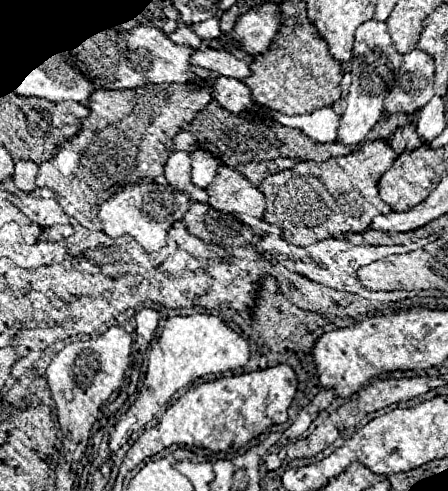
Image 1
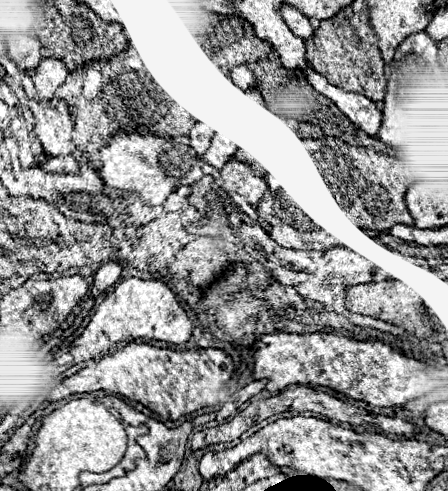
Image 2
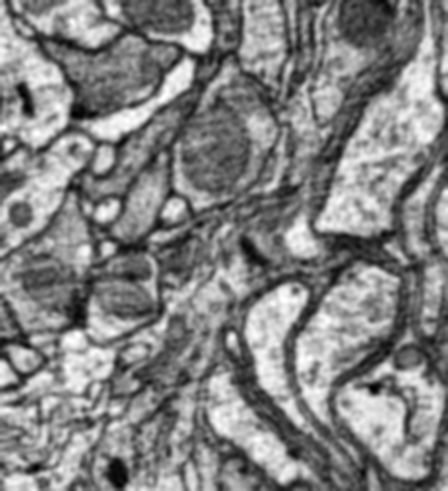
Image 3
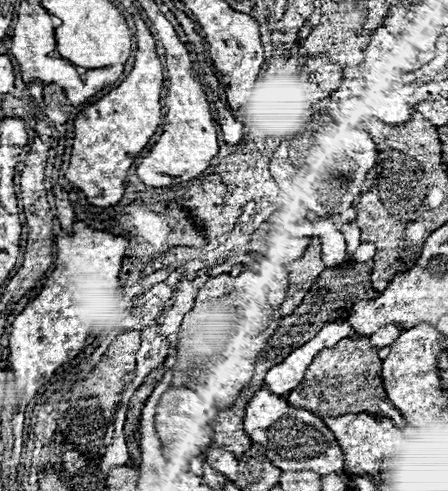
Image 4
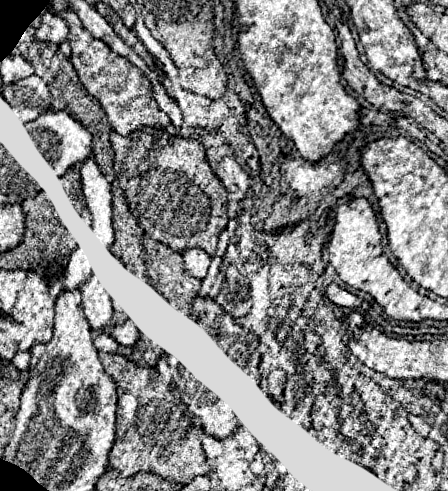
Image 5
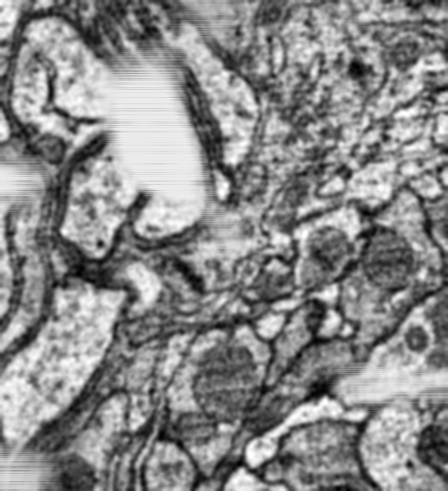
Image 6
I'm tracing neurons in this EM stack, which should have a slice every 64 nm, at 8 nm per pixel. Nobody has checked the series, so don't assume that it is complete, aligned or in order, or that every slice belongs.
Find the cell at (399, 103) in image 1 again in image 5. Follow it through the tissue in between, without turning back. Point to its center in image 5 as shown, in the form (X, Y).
(28, 98)

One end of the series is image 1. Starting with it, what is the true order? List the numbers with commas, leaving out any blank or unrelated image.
1, 2, 4, 6, 3, 5

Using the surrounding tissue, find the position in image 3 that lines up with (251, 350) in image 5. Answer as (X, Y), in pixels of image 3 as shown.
(147, 312)

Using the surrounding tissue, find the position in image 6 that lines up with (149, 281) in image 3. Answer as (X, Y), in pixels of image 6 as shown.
(304, 262)

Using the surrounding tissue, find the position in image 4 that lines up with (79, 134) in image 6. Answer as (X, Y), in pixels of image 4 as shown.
(83, 79)

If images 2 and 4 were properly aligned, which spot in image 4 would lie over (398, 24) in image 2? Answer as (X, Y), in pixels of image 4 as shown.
(354, 442)

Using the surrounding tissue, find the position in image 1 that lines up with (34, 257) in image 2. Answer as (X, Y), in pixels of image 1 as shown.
(68, 318)

